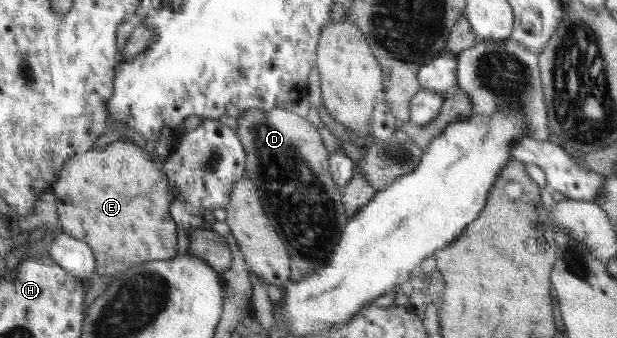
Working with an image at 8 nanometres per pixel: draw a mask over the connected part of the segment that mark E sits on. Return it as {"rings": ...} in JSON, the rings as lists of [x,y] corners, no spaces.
{"rings":[[[117,140],[100,151],[74,154],[59,173],[54,186],[55,207],[59,215],[60,230],[88,243],[96,255],[98,275],[115,275],[142,262],[172,259],[177,254],[177,225],[170,219],[168,207],[172,203],[168,195],[169,180],[156,167],[156,158],[132,141]]]}

